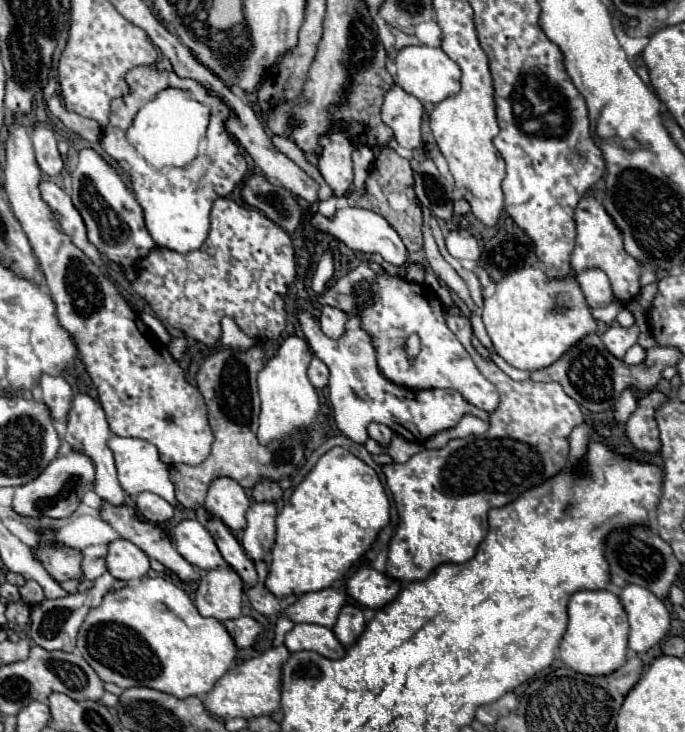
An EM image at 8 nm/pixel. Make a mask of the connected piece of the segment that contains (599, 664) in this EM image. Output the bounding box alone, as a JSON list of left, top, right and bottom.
[560,590,628,676]

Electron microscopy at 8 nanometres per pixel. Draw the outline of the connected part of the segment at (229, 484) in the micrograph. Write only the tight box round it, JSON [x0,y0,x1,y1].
[204,478,250,532]

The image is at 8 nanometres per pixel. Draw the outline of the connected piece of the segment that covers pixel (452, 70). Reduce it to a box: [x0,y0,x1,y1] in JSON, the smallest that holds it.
[396,46,460,104]

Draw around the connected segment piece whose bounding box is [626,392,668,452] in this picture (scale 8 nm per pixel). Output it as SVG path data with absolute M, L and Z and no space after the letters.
M650 392L646 394L636 412L630 416L630 420L626 422L626 434L630 438L630 442L646 452L658 452L660 450L660 442L658 442L658 426L654 422L654 410L666 402L668 398L660 392Z

